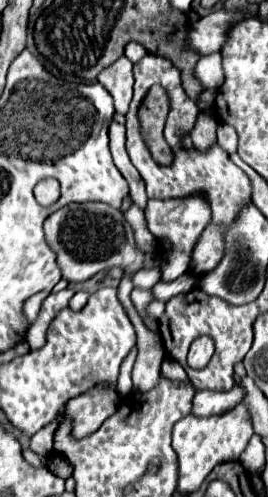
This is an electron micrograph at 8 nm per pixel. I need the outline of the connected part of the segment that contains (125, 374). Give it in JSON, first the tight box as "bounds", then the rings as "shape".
{"bounds":[117,347,137,396],"shape":[[[136,347],[131,350],[127,358],[122,362],[117,380],[117,393],[119,396],[127,396],[132,392],[131,372],[137,356]]]}

